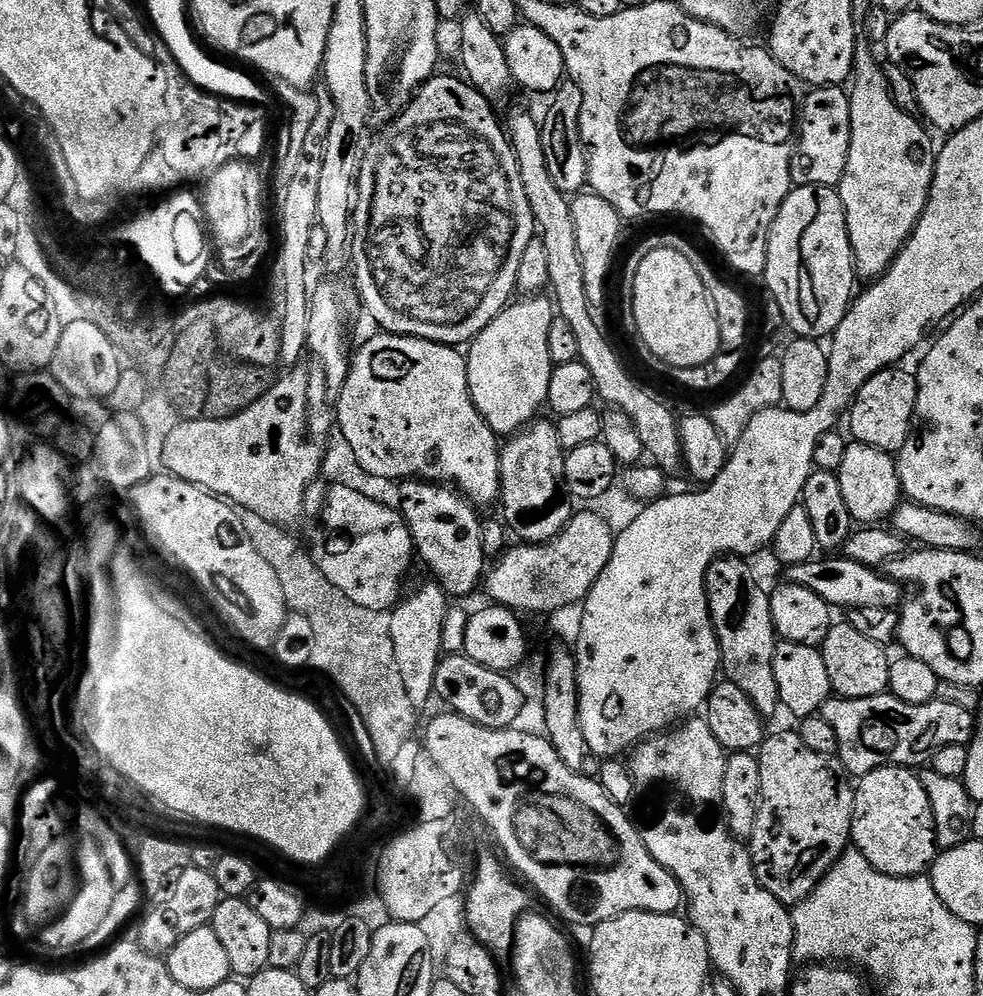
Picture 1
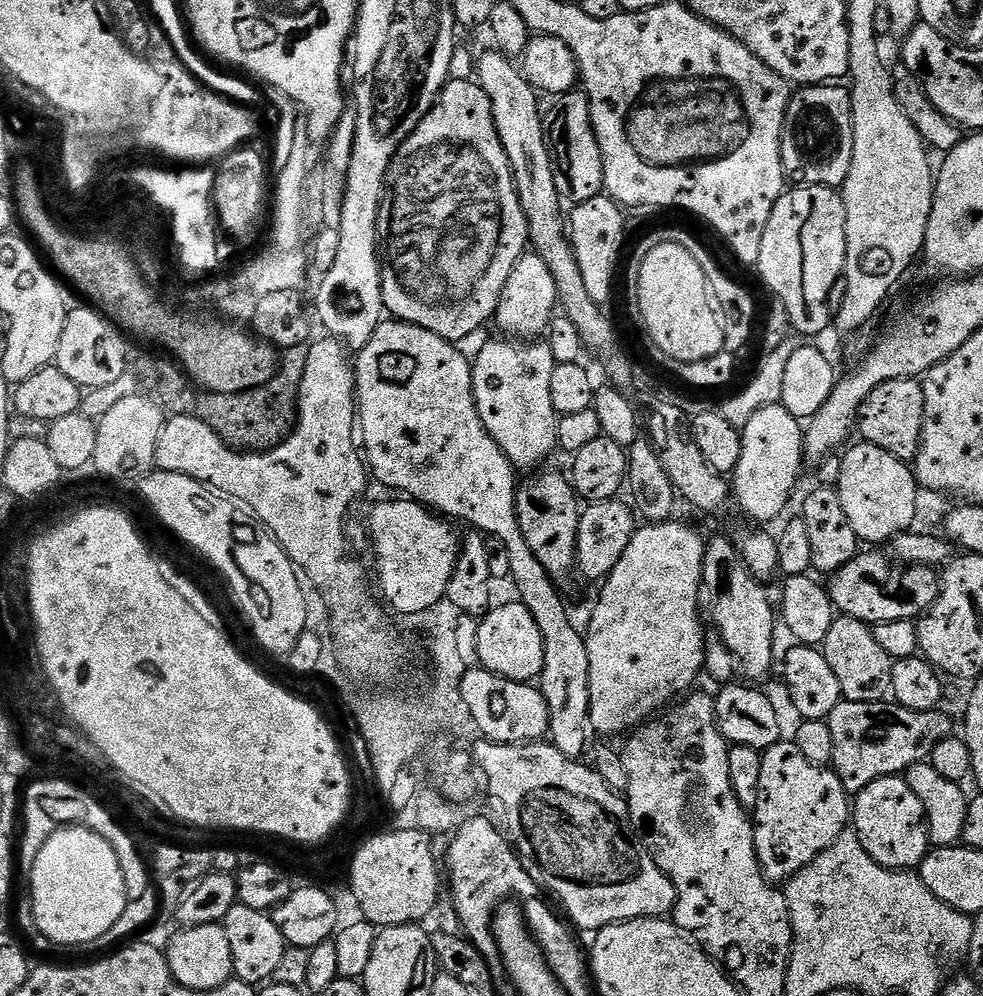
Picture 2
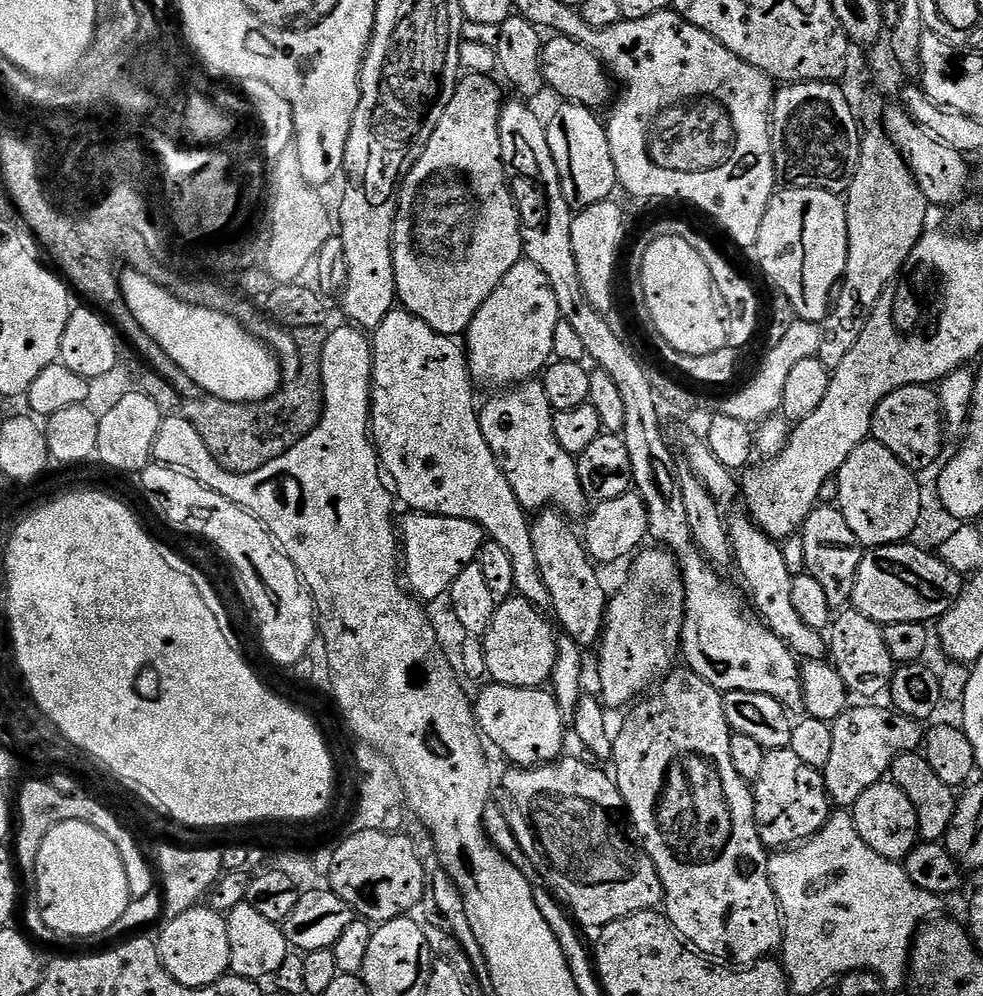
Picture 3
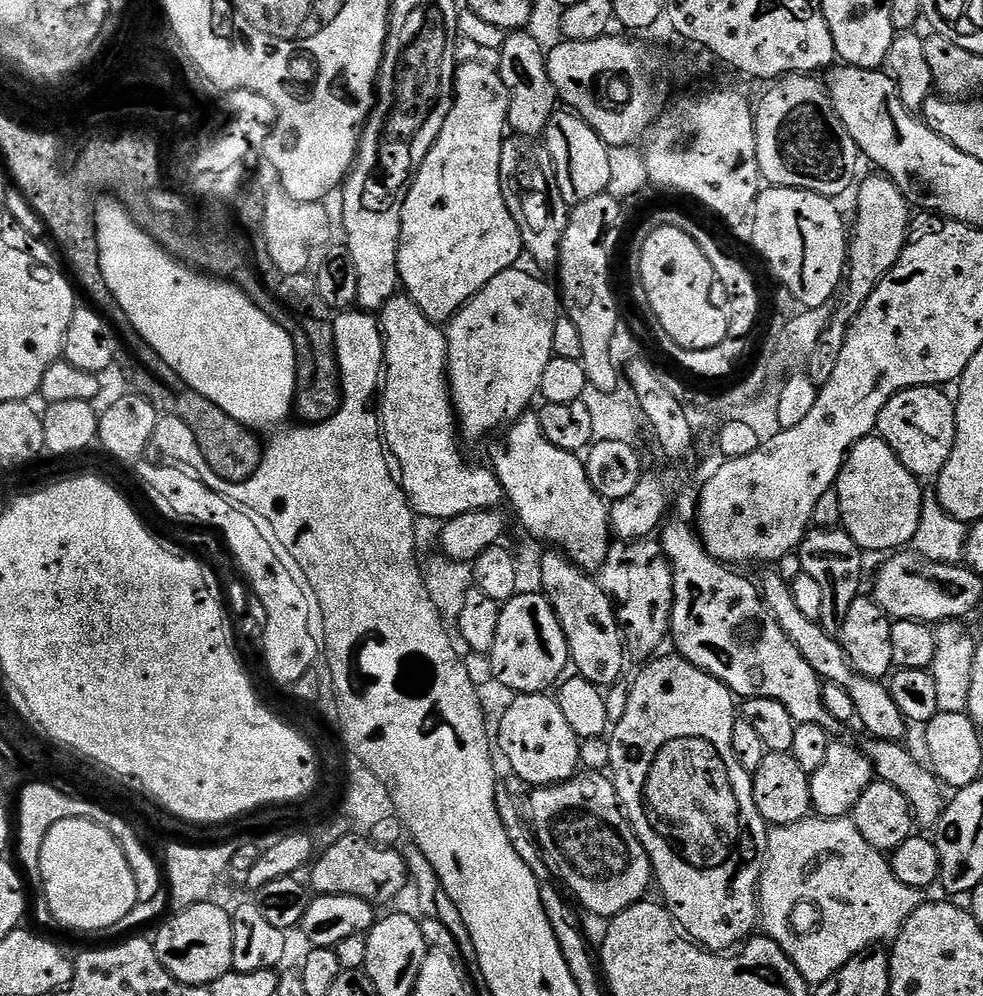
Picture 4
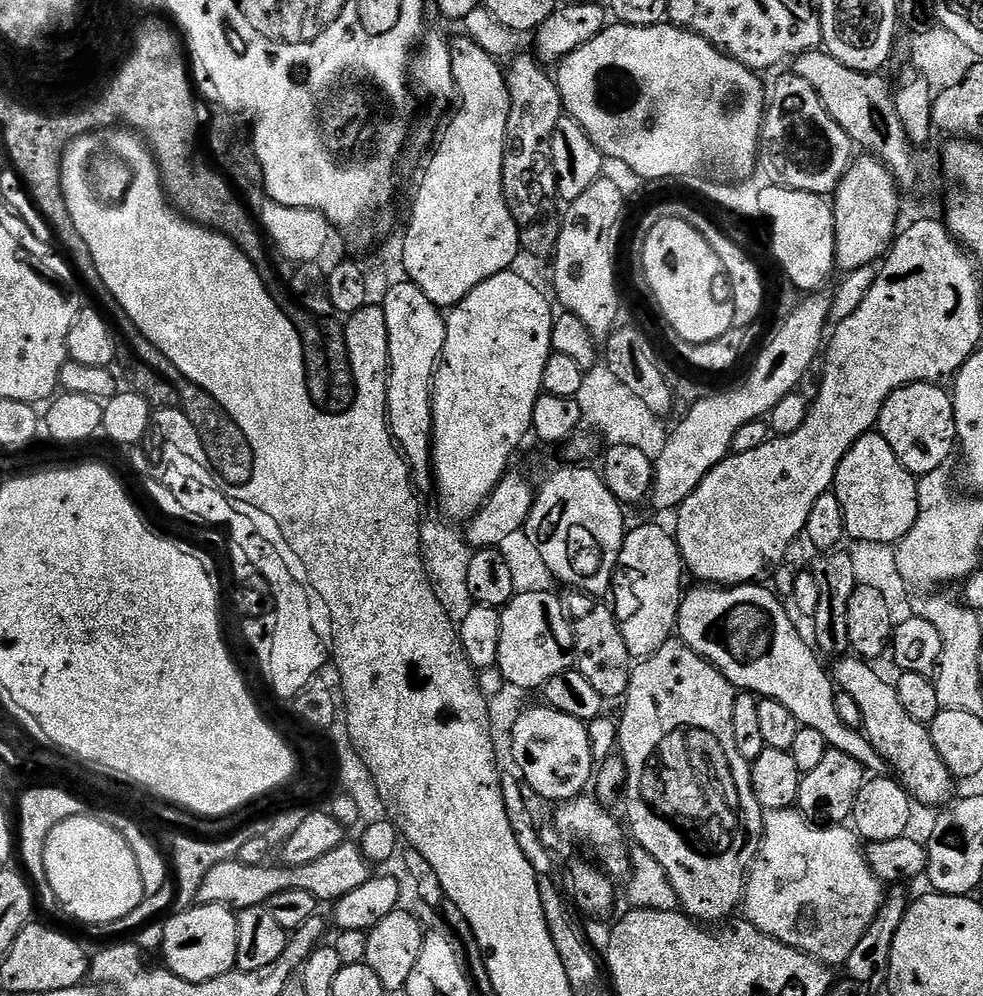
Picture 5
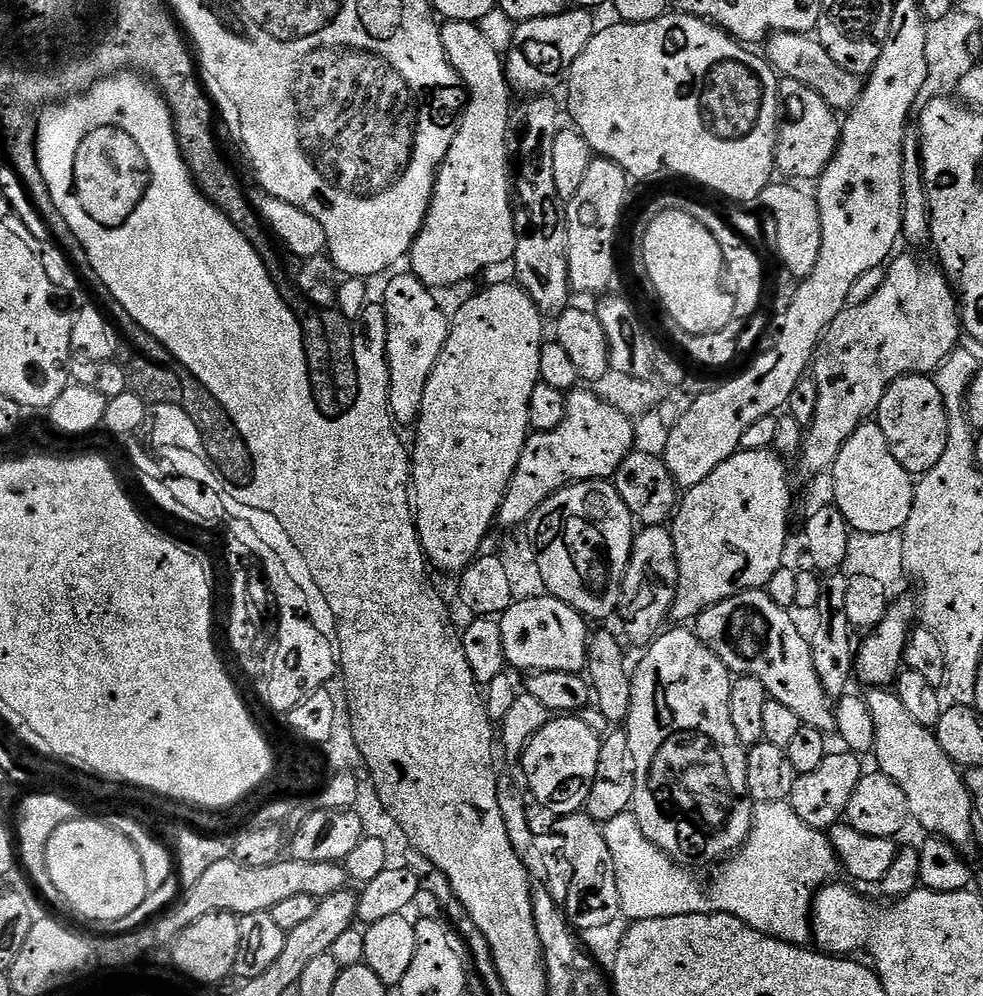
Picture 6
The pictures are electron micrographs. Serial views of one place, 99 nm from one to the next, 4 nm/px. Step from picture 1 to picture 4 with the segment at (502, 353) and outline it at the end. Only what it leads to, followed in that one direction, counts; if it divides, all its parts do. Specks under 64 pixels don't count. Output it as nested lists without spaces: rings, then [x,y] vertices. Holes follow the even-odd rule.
[[[532,410],[504,434],[492,448],[490,467],[500,479],[507,503],[512,503],[521,526],[534,539],[545,540],[548,546],[563,552],[582,571],[599,573],[610,559],[608,547],[614,544],[612,517],[609,501],[603,500],[590,484],[583,459],[577,453],[558,450],[546,439],[539,415]]]

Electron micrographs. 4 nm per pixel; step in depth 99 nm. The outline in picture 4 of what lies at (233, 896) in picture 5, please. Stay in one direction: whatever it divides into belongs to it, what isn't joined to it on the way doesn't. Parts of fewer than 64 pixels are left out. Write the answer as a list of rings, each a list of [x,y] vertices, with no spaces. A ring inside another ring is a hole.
[[[360,834],[339,839],[330,850],[315,857],[311,868],[311,891],[322,896],[357,896],[363,900],[379,902],[394,899],[410,884],[407,864],[401,853],[395,847],[381,847]]]

